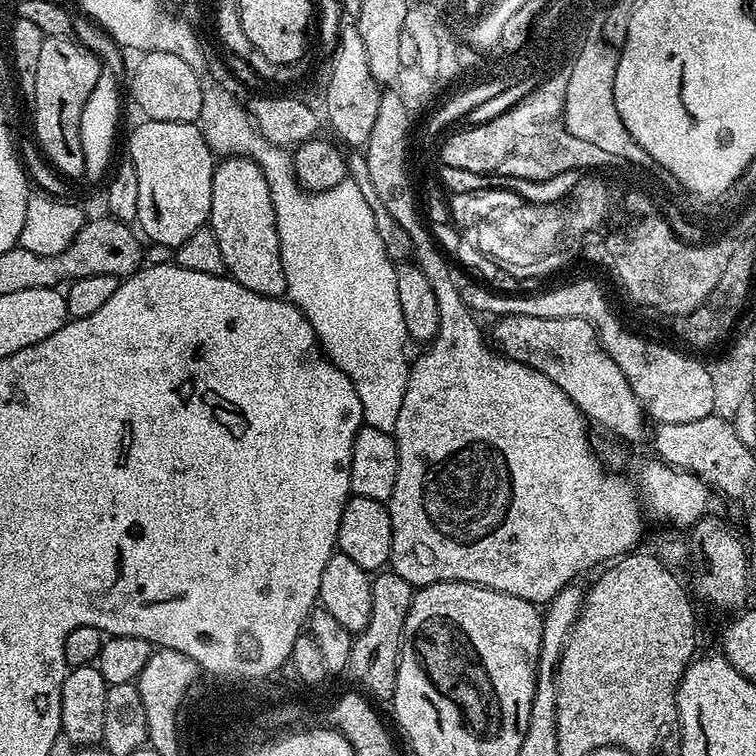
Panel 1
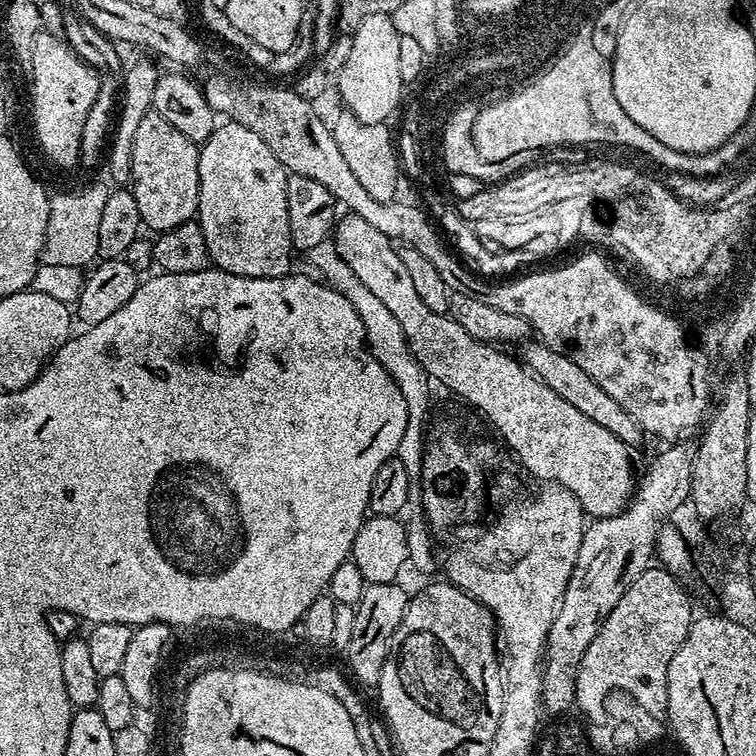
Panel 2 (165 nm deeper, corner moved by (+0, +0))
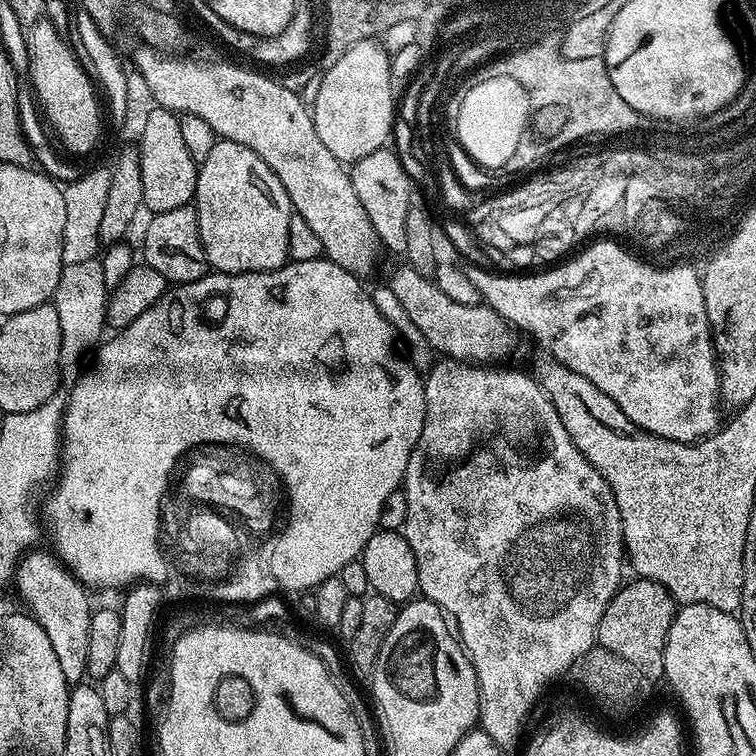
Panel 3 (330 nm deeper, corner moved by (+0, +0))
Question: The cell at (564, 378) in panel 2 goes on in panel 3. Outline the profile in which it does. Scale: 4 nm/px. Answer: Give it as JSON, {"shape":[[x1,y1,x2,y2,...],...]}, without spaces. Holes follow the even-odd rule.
{"shape":[[401,264,393,272,388,285,404,306,412,323,439,355,469,363,496,364,503,361,500,359,506,357,514,346,515,331,493,308,483,303,460,304,444,294,431,277,418,274,407,264]]}

